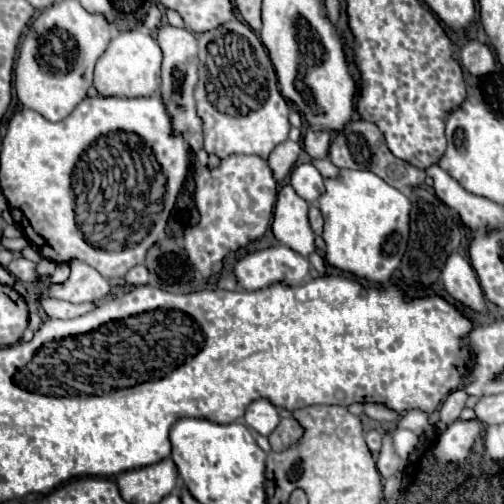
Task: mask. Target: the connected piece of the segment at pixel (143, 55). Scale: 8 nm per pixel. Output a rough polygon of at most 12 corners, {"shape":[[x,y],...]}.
{"shape":[[140,29],[116,35],[96,63],[100,95],[154,95],[162,51]]}

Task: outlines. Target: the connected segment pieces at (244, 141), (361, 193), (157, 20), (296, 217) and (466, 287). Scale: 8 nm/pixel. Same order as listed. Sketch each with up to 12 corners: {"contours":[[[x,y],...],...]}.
{"contours":[[[240,19],[198,35],[204,149],[262,155],[290,105]],[[372,171],[324,179],[326,263],[400,265],[412,201]],[[153,4],[144,19],[148,29],[162,23],[162,12]],[[290,185],[278,193],[272,231],[304,257],[316,251],[308,203]],[[450,253],[440,277],[466,307],[484,309],[482,287],[466,257]]]}

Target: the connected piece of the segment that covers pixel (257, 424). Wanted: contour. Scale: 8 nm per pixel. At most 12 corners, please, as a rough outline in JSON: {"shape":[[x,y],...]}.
{"shape":[[258,399],[246,407],[244,423],[268,437],[280,423],[278,409]]}

